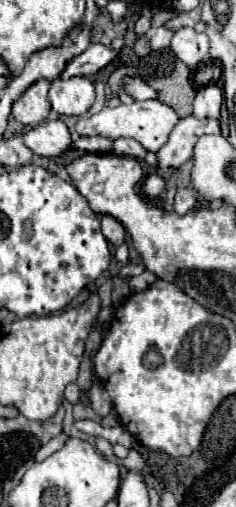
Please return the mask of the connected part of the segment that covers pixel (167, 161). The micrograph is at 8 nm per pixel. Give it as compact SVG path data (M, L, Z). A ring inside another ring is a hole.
M194 115L180 119L178 125L172 129L168 143L158 153L160 169L184 165L188 159L192 159L196 141L202 135L210 135L210 133L220 133L218 119L212 119L212 117L198 119Z

